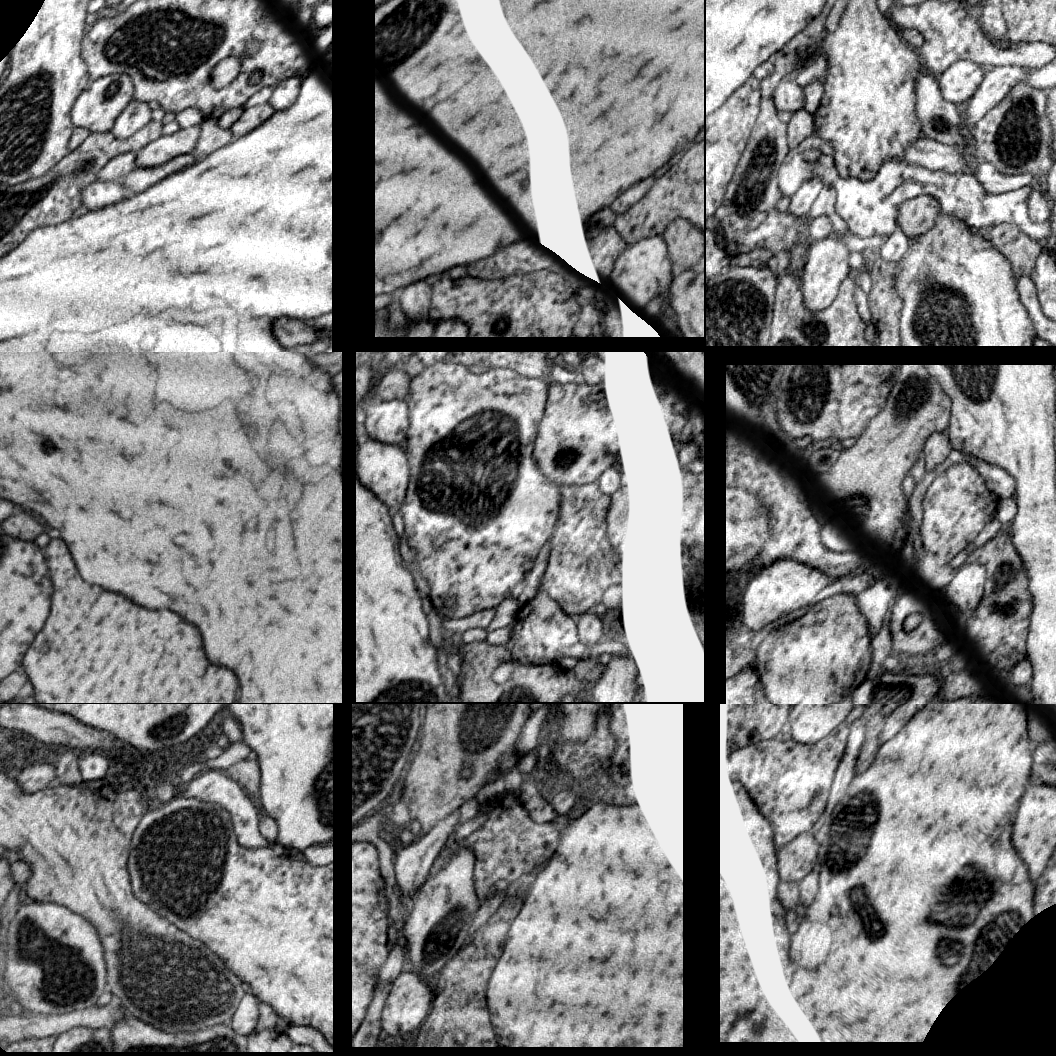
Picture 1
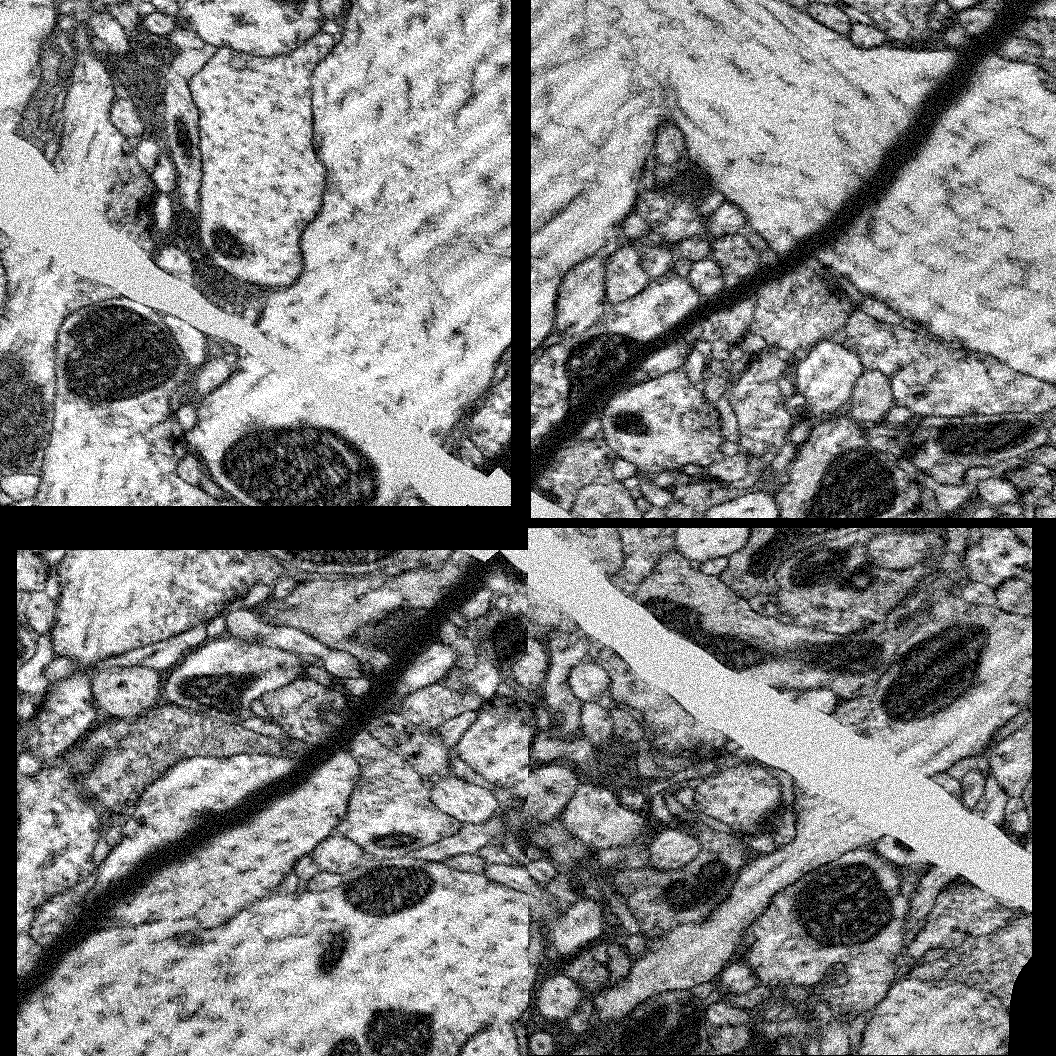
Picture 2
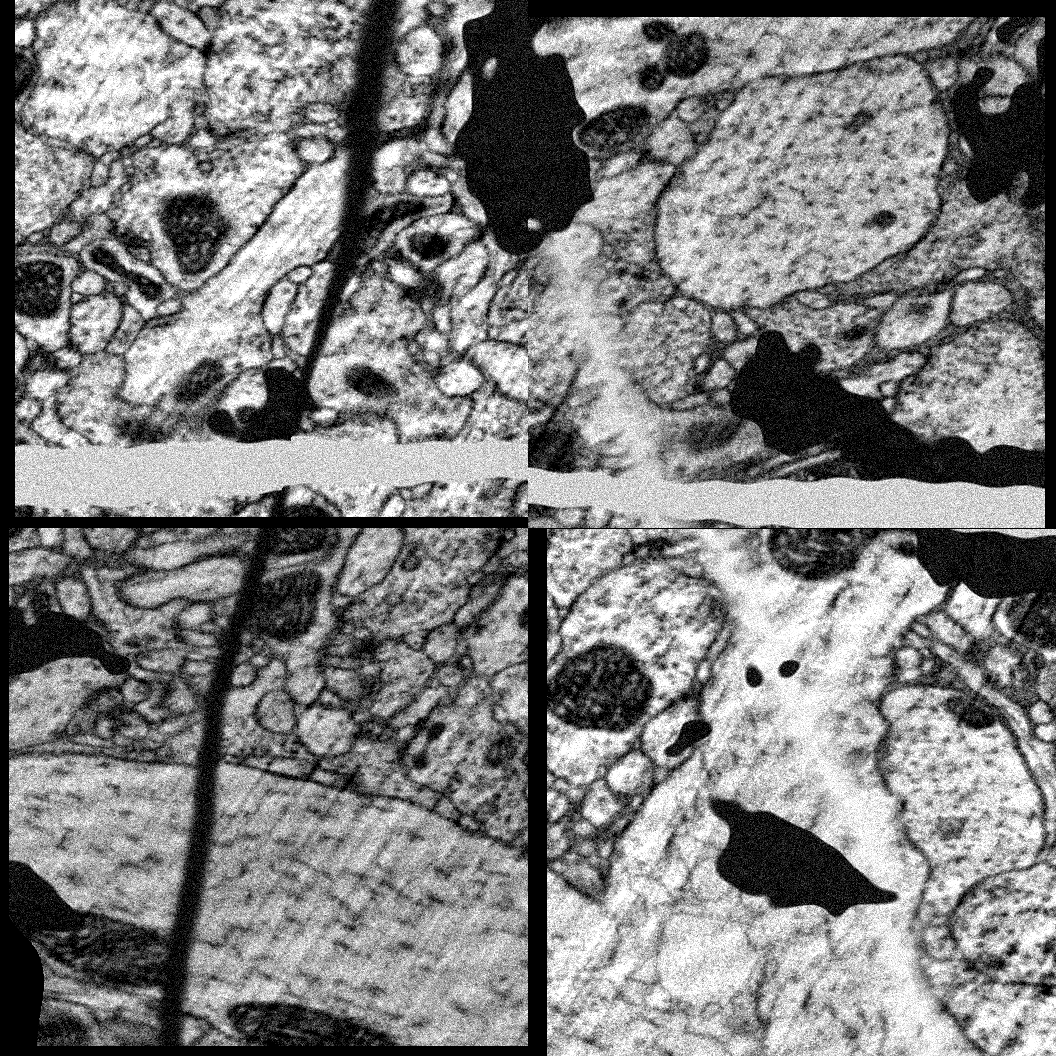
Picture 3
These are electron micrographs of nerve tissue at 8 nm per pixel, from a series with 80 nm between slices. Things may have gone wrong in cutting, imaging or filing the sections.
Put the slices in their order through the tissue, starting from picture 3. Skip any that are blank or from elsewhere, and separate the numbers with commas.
3, 1, 2

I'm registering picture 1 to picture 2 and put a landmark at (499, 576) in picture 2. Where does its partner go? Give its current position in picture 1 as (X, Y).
(583, 602)

